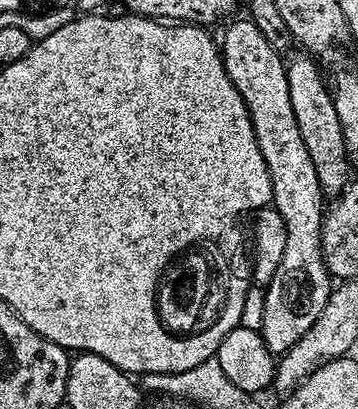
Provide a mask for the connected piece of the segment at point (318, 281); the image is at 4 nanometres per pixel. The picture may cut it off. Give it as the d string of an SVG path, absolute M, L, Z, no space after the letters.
M232 20L226 26L225 43L221 48L223 66L251 116L257 147L265 159L271 180L273 207L285 219L285 255L273 279L266 285L263 297L261 334L274 355L282 355L293 347L317 323L317 315L325 307L333 288L333 278L323 258L321 231L325 212L325 194L317 179L309 147L297 131L293 103L289 103L289 83L284 58L261 35L254 21Z

